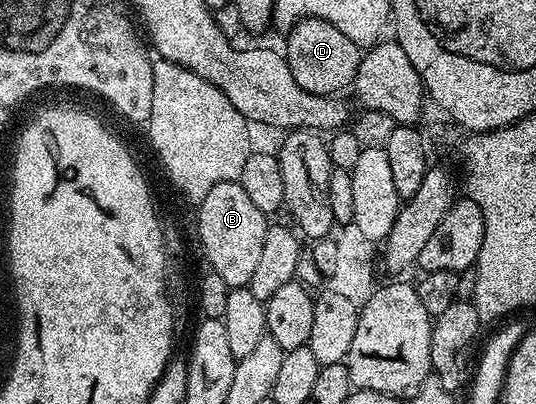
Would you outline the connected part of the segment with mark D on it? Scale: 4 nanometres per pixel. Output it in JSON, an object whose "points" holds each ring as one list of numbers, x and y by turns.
{"points":[[308,16,297,21,292,28,288,29,283,47,283,55,287,66,291,66,291,78,303,86,311,94,320,96,336,96,352,89,355,74,359,74,359,62,363,50,343,30,331,26,323,18]]}

